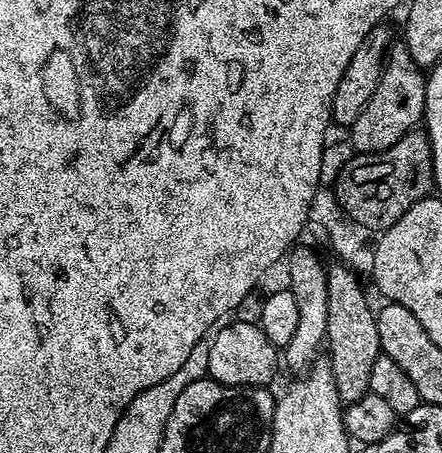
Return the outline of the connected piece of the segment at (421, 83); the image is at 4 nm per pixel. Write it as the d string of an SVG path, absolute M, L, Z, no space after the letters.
M391 46L382 69L380 85L376 85L372 101L364 105L364 113L360 113L360 117L356 117L356 121L348 128L348 140L355 152L377 155L379 151L396 145L396 141L400 141L400 137L409 131L415 130L423 122L425 113L426 75L423 68L418 67L406 46Z

